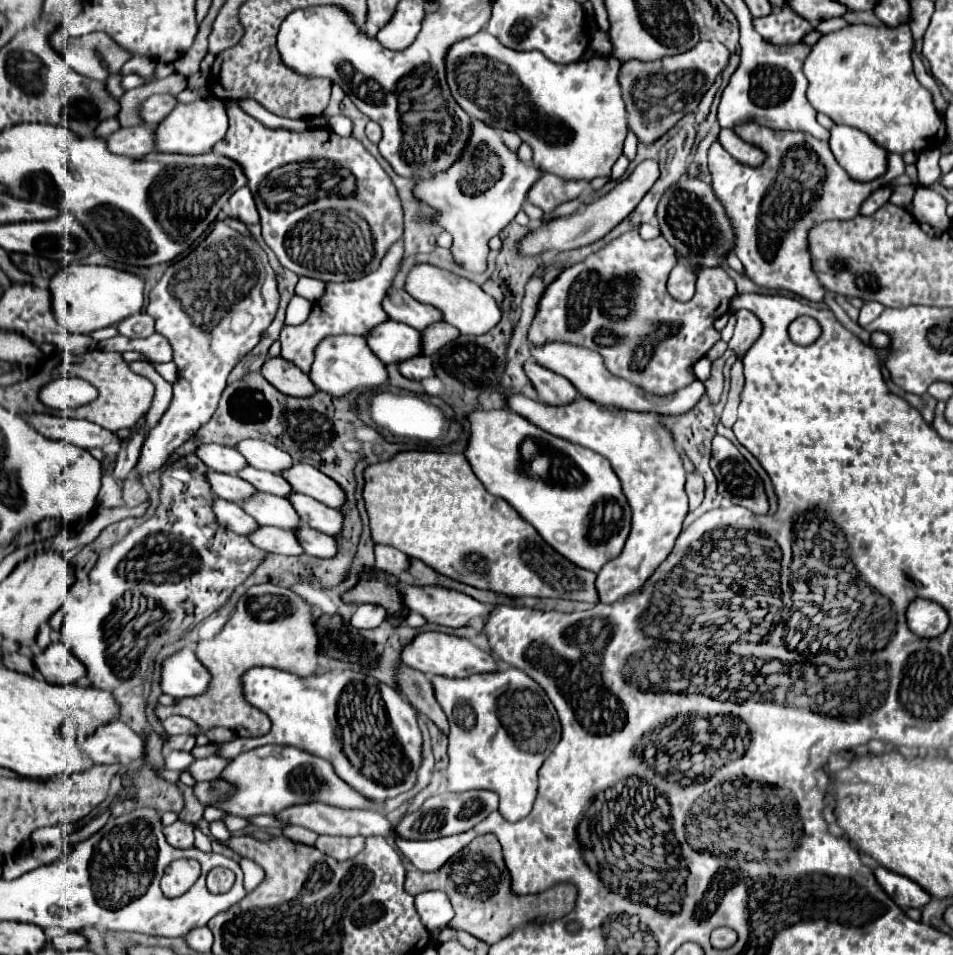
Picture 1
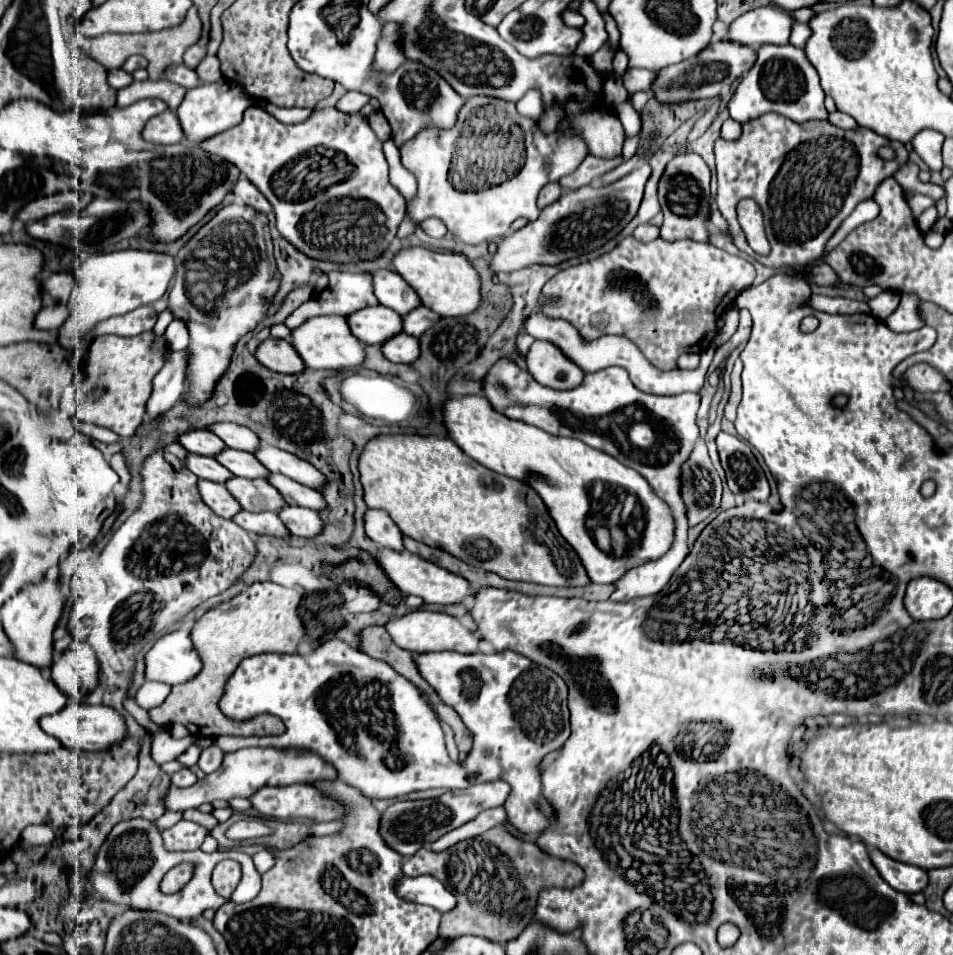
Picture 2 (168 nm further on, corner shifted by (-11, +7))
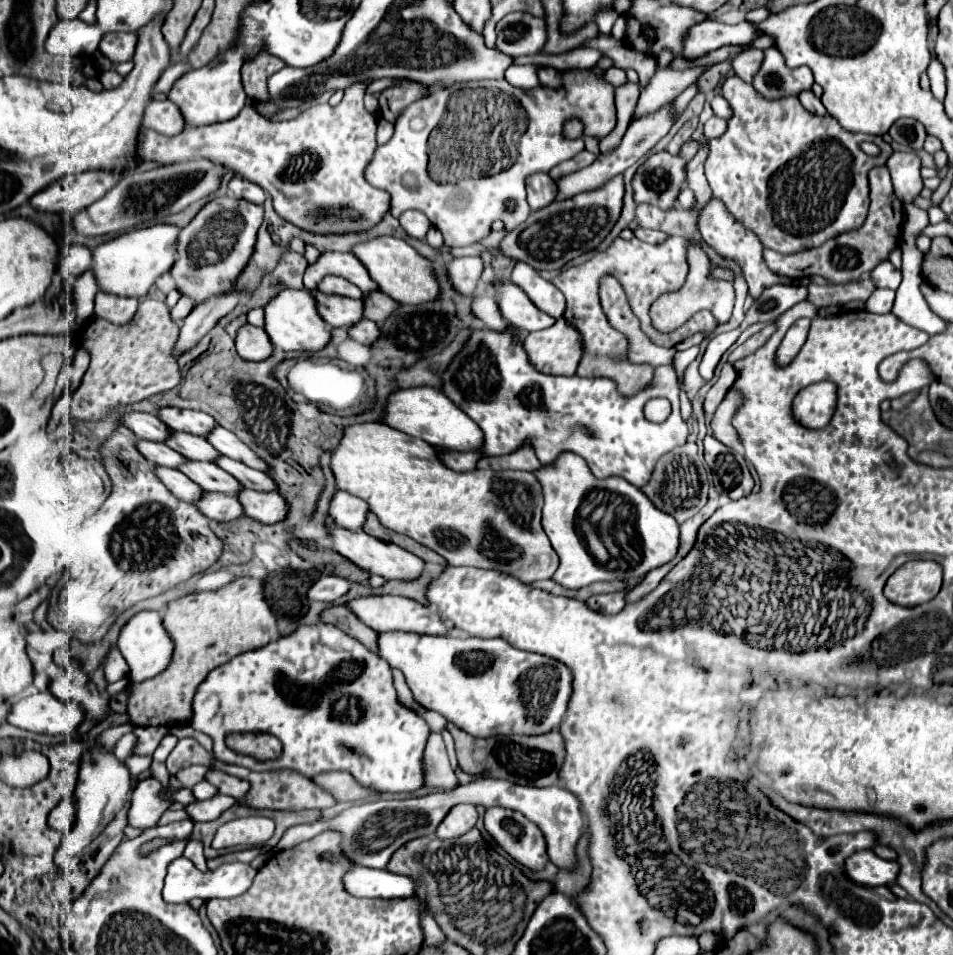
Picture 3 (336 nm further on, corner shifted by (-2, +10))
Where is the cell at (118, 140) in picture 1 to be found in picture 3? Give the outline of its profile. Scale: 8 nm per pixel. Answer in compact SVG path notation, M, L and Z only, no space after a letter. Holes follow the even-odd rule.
M152 100L144 110L142 126L162 136L176 136L184 130L184 118L170 100Z

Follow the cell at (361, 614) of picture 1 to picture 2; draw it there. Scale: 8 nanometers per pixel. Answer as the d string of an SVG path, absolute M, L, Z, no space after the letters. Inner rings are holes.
M357 587L355 599L347 599L341 607L351 613L369 613L381 605L381 599L369 587Z

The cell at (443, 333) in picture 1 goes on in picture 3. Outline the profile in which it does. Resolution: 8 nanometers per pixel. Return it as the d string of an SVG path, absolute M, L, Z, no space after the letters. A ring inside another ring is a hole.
M374 292L372 296L364 298L364 302L366 302L366 318L374 320L376 324L388 320L388 316L392 316L400 306L396 300L390 300L390 296L386 296L384 292Z

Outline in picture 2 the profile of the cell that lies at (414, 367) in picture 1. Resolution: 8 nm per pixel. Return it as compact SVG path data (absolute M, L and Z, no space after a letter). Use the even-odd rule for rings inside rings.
M393 335L393 339L387 339L381 343L381 353L391 363L413 363L419 355L419 343L411 335Z

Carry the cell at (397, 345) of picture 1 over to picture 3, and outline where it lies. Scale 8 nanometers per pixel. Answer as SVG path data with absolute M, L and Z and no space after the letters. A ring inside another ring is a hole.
M312 292L318 300L320 316L332 328L350 328L364 320L364 300L352 300L342 296L324 296L322 292Z

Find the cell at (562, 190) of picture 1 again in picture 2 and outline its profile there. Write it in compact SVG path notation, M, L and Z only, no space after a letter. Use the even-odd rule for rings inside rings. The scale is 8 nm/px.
M587 155L585 161L571 175L559 179L559 183L561 183L561 187L567 187L567 189L579 189L583 185L589 185L597 177L605 175L607 171L615 169L621 163L623 163L623 155L619 155L615 159L597 159L593 155Z

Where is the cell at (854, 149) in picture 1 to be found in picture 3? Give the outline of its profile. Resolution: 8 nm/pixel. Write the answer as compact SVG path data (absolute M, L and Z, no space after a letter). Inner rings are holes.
M802 92L798 98L800 98L802 106L804 106L808 112L812 112L812 114L816 114L816 116L826 116L824 104L822 104L820 98L816 98L812 92Z

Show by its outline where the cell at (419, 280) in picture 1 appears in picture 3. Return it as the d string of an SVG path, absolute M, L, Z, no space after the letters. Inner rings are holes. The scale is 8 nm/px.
M380 236L376 240L354 246L354 254L366 266L372 280L378 284L380 292L392 296L400 304L418 306L424 302L434 302L440 296L440 284L438 284L438 278L434 276L430 260L418 254L404 240L398 240L394 236Z

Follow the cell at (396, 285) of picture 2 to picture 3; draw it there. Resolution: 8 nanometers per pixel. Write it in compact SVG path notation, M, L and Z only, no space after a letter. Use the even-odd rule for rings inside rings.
M324 252L316 264L306 268L304 274L304 288L308 292L314 292L318 282L326 276L326 274L334 274L334 276L342 276L346 280L350 280L352 284L356 284L364 296L370 296L372 292L376 292L376 284L372 284L370 274L364 270L364 264L352 256L352 254L344 254L344 252Z

